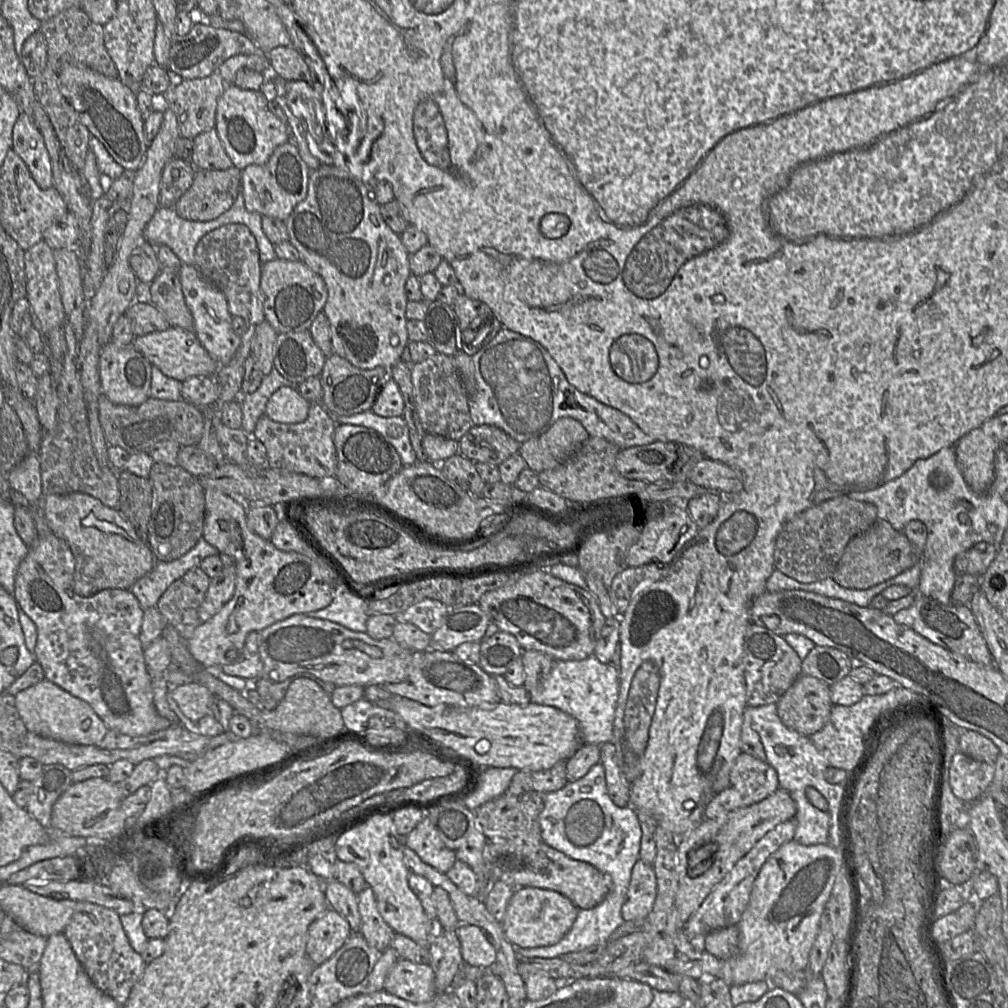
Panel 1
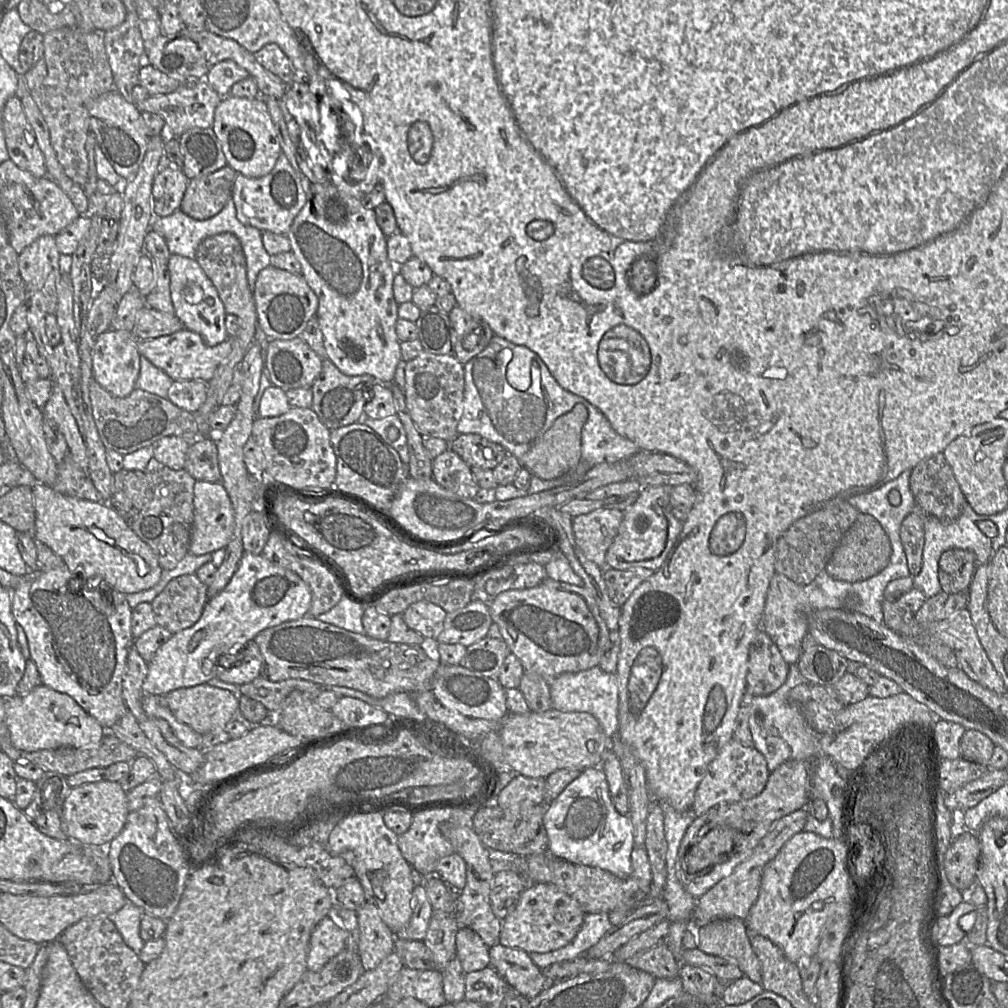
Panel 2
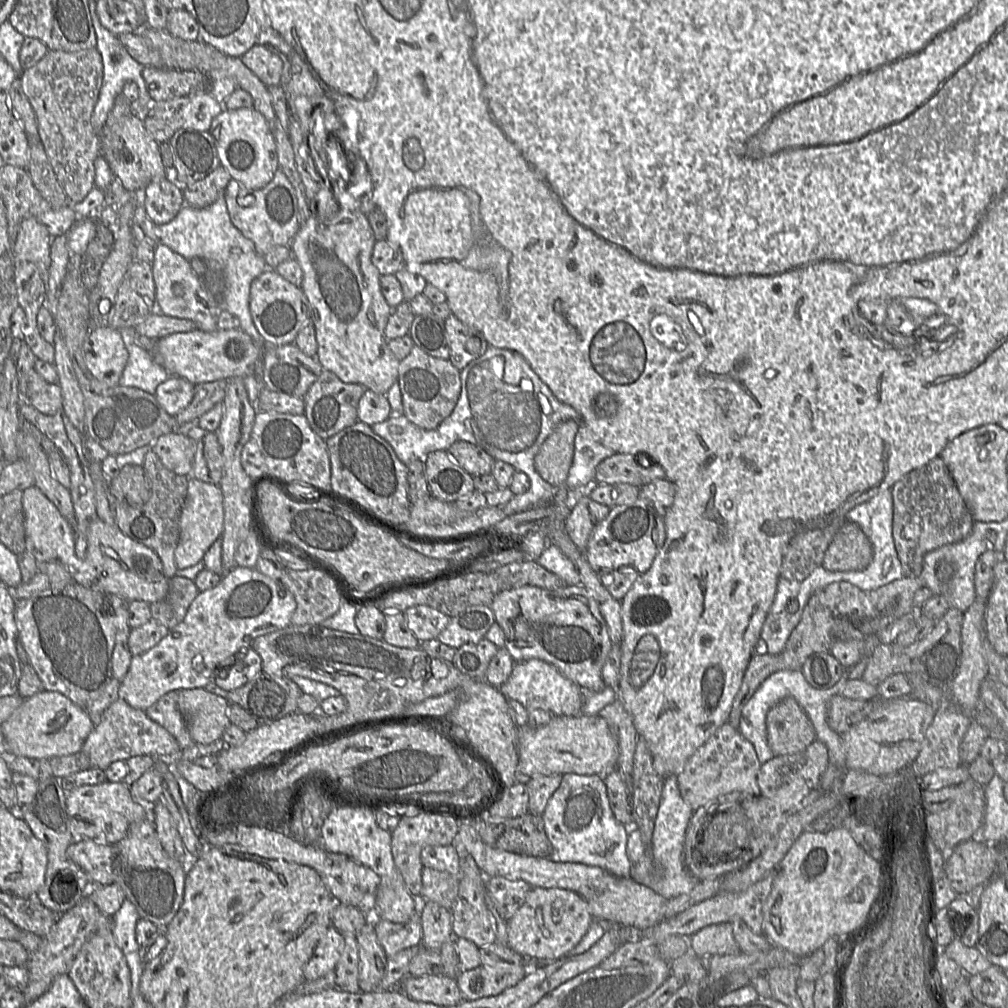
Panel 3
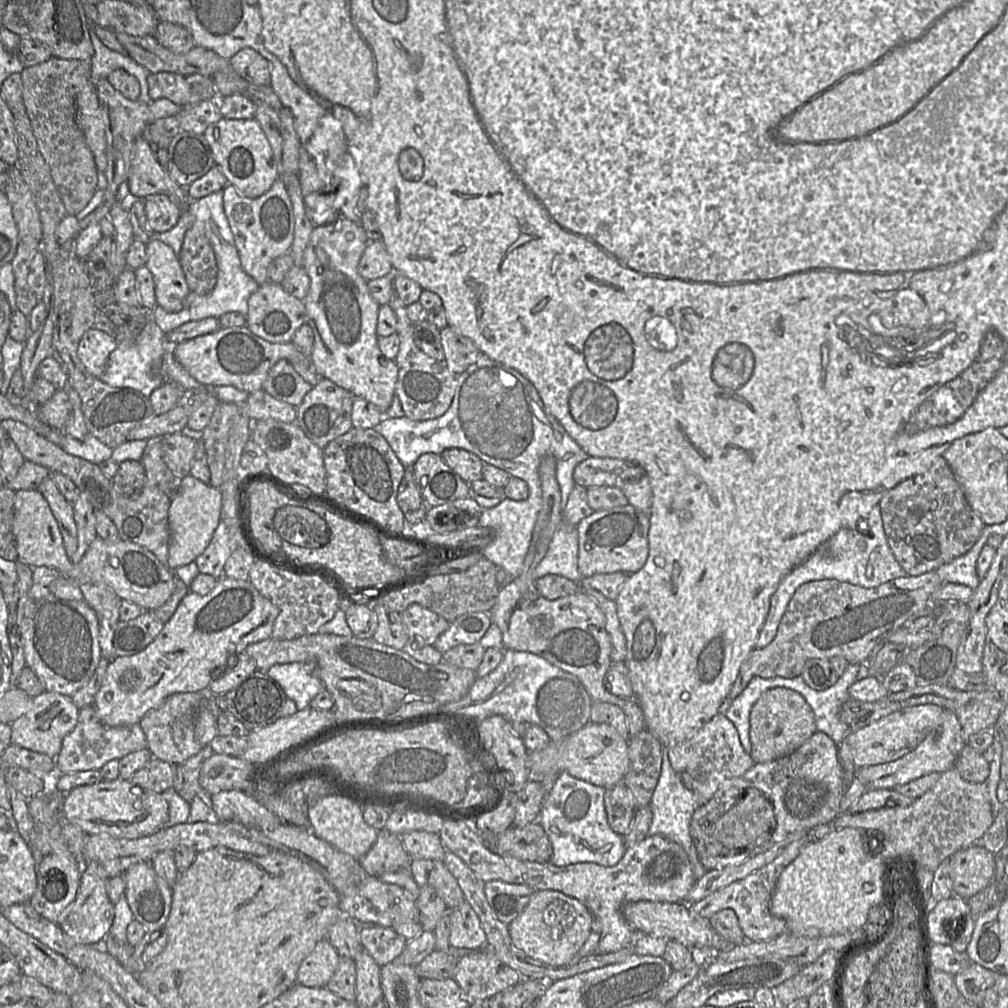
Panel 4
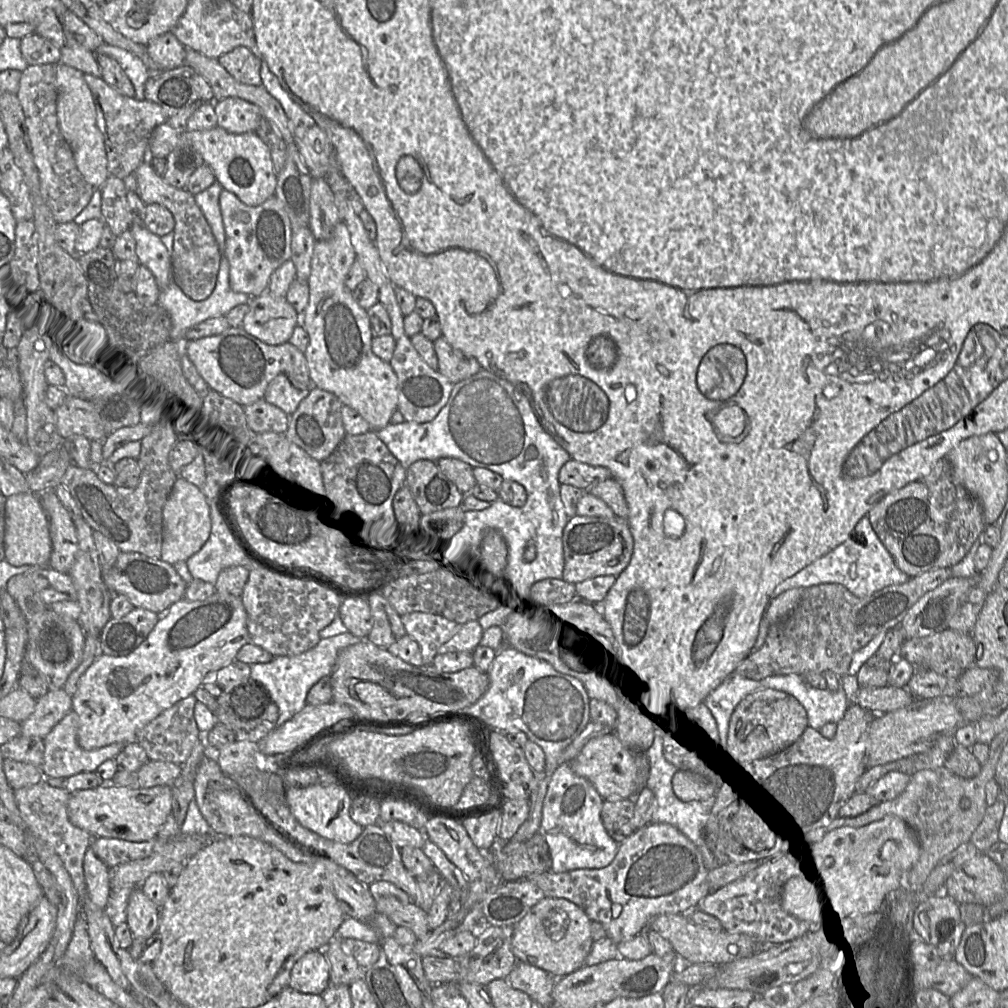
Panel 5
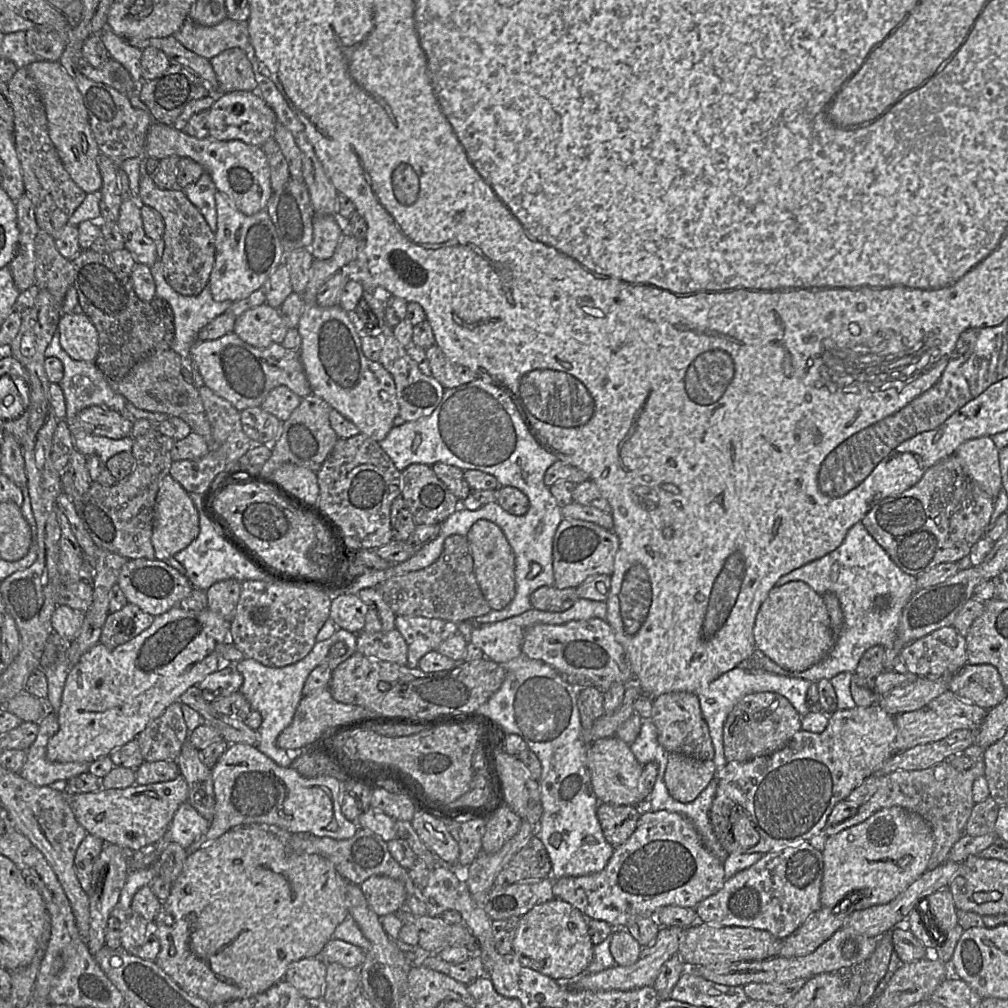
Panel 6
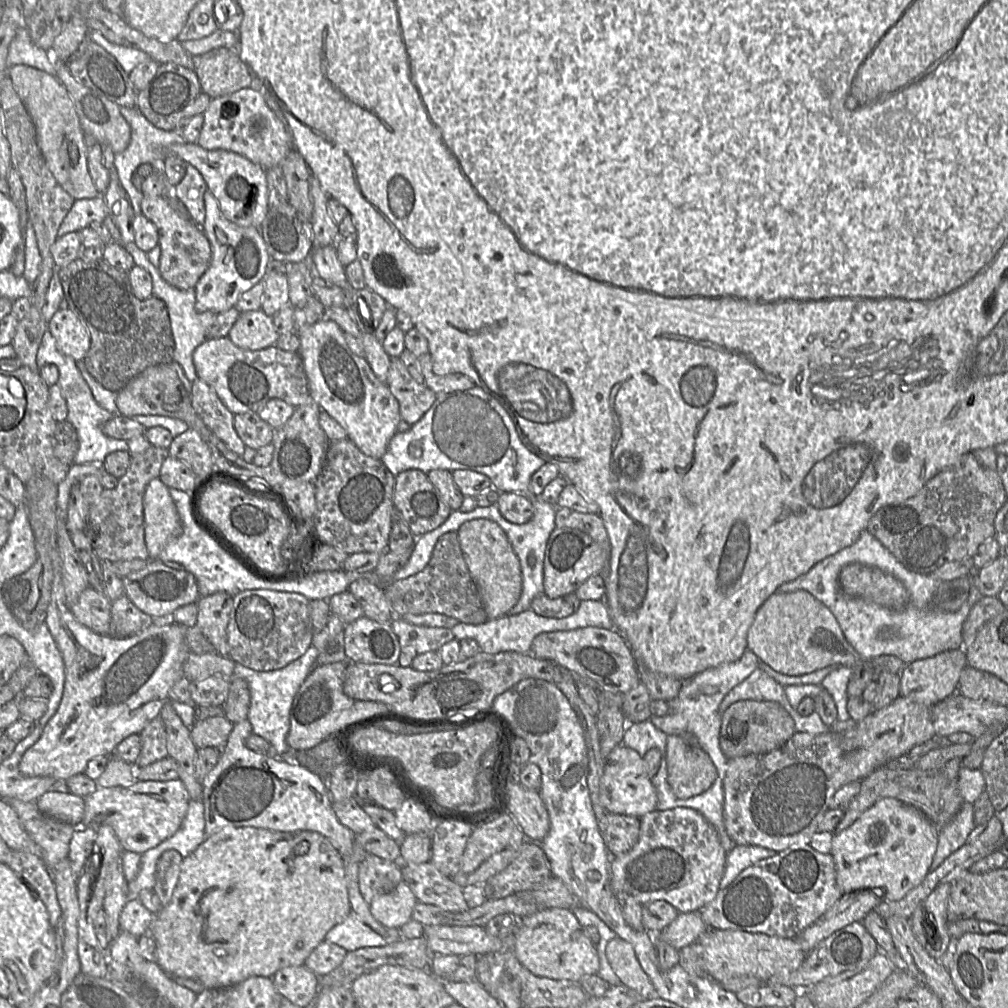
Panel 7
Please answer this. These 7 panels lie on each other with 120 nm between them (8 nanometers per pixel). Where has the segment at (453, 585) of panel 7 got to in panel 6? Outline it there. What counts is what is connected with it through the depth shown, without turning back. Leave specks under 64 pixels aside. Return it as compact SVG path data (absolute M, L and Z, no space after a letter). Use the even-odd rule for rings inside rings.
M461 535L447 537L442 553L430 566L392 577L380 584L378 590L396 616L441 619L458 624L486 615L492 610L477 582L468 540Z

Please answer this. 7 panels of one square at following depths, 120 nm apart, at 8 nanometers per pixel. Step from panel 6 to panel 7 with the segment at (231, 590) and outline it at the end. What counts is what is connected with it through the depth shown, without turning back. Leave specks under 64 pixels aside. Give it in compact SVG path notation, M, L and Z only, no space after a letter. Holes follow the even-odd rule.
M217 592L200 597L196 603L198 615L195 627L214 646L217 654L228 656L227 626L233 597L225 592Z

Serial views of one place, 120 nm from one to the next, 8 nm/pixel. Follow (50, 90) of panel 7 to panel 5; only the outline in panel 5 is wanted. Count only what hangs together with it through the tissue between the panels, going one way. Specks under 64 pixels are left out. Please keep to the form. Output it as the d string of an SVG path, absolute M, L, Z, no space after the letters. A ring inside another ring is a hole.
M63 63L56 64L57 118L59 129L72 149L76 166L87 183L99 189L109 176L103 135L96 124L96 110L84 73Z

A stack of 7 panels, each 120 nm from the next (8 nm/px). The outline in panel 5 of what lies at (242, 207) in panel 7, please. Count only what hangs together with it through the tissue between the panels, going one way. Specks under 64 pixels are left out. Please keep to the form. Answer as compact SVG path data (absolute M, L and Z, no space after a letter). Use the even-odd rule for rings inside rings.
M166 123L156 126L148 141L148 155L166 158L179 144L191 144L201 154L223 189L233 193L248 206L258 206L274 195L277 175L273 168L270 151L256 131L232 134L218 126L203 131L176 131Z

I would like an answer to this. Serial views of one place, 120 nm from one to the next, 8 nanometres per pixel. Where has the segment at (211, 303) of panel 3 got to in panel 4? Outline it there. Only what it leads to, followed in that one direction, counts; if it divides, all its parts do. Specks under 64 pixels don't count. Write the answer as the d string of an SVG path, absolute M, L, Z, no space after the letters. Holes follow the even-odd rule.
M152 238L146 244L146 263L155 284L156 303L167 312L179 312L190 289L173 249Z

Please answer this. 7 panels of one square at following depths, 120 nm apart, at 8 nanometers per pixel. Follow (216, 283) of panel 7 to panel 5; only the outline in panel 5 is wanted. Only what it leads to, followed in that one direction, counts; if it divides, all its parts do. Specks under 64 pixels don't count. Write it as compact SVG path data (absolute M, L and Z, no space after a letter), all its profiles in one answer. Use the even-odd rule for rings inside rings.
M222 189L219 206L225 230L224 255L229 262L229 284L233 291L250 297L267 291L270 275L291 258L292 225L276 196L258 206L248 206Z

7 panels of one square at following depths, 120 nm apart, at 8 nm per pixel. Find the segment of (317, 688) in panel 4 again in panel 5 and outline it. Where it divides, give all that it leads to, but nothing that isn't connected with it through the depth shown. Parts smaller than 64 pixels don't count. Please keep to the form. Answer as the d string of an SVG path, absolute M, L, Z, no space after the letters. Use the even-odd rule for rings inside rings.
M346 632L337 636L320 639L318 644L296 656L275 656L270 662L250 665L250 678L265 687L270 695L271 702L278 706L279 717L275 727L281 726L291 719L307 704L306 697L310 688L322 677L330 676L334 670L339 653L364 639Z

